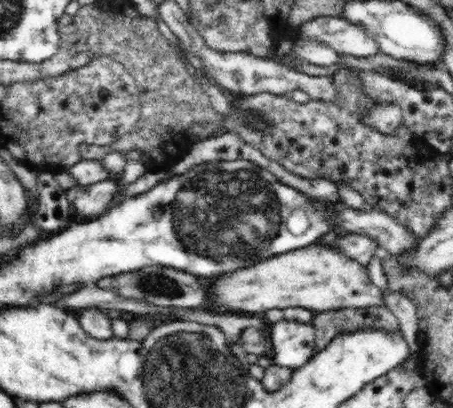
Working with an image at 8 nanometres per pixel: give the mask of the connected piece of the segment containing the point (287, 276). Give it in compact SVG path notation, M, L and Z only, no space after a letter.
M325 242L263 260L235 274L219 276L211 284L211 294L213 304L235 312L263 312L271 308L307 308L321 312L385 306L383 292L373 285L367 266L349 258L343 249L329 247Z

